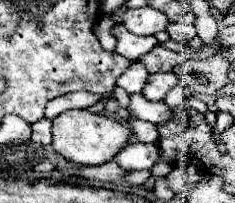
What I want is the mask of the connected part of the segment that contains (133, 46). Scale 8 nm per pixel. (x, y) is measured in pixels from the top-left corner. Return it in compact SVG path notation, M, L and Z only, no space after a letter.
M114 25L112 27L112 35L116 37L116 53L124 55L130 61L138 61L142 55L146 55L148 51L152 51L156 47L156 37L138 37L132 35L124 25Z

